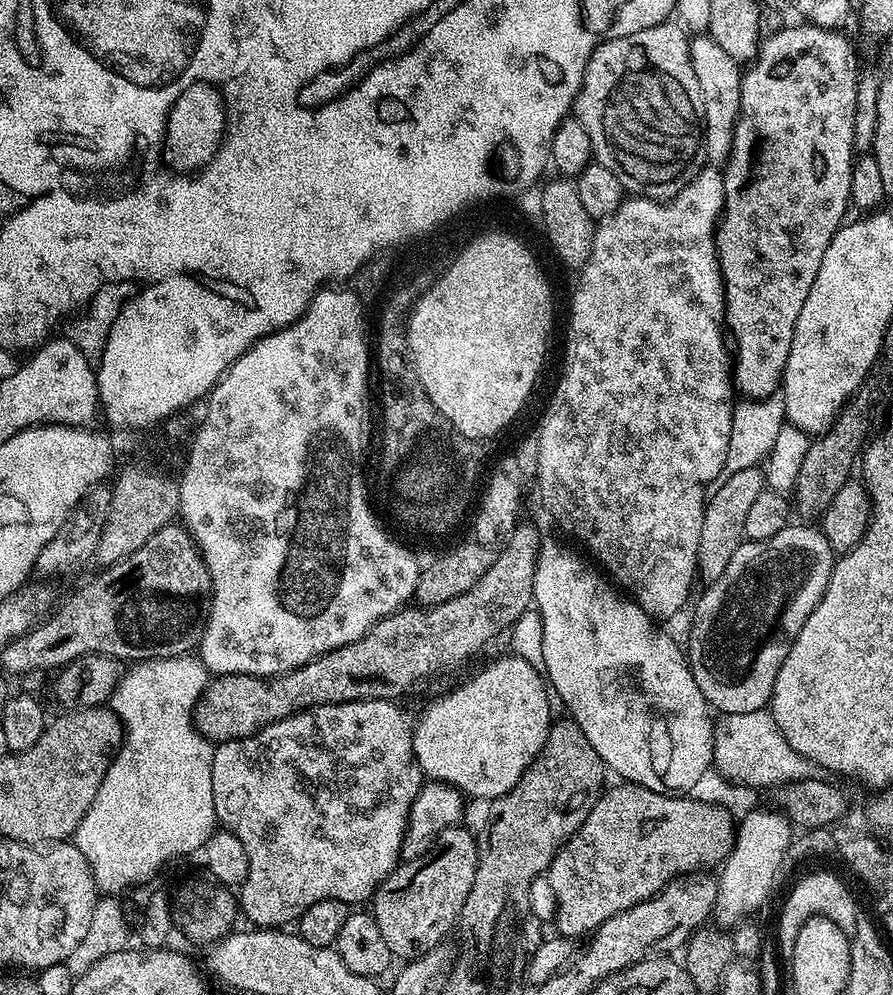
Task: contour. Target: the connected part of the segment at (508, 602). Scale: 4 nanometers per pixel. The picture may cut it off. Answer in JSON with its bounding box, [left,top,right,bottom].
[192,523,542,744]

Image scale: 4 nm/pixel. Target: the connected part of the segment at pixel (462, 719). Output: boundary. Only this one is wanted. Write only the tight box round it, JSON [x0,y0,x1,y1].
[412,654,554,802]

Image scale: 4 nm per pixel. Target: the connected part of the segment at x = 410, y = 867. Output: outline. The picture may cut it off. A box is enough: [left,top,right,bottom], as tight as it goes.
[370,826,477,962]

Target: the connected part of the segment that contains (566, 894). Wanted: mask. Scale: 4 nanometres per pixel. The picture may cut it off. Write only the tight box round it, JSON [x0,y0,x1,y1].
[546,782,737,938]

